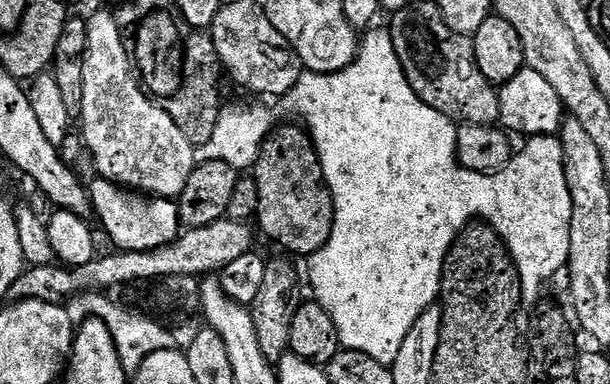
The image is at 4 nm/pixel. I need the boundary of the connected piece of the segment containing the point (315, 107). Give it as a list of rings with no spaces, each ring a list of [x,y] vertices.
[[[372,28],[363,35],[362,45],[356,51],[356,58],[344,70],[333,74],[314,74],[311,72],[301,73],[300,78],[290,88],[290,92],[283,95],[284,110],[293,114],[293,119],[299,120],[312,136],[312,142],[322,164],[324,182],[332,193],[332,203],[335,208],[334,228],[331,229],[330,240],[317,254],[311,255],[308,262],[308,282],[312,285],[315,301],[334,320],[334,328],[338,328],[340,345],[345,350],[362,352],[370,356],[370,360],[378,360],[378,364],[391,367],[394,360],[398,360],[398,352],[402,349],[402,340],[406,340],[406,332],[414,328],[418,316],[426,312],[426,308],[433,305],[440,296],[440,275],[444,272],[444,257],[448,255],[448,249],[454,244],[454,240],[465,226],[473,220],[483,220],[496,231],[496,235],[507,245],[512,262],[516,266],[516,272],[525,283],[532,282],[532,286],[525,285],[522,290],[522,298],[525,303],[536,304],[541,301],[540,289],[555,276],[563,271],[568,265],[570,256],[570,224],[572,223],[572,201],[570,200],[570,188],[566,184],[566,172],[564,171],[564,153],[559,137],[551,134],[532,136],[527,139],[524,147],[513,153],[508,165],[495,174],[483,174],[477,170],[467,170],[456,158],[456,127],[457,123],[445,114],[439,114],[430,104],[426,104],[410,88],[408,77],[402,72],[402,64],[394,52],[394,40],[387,29],[376,30]]]

